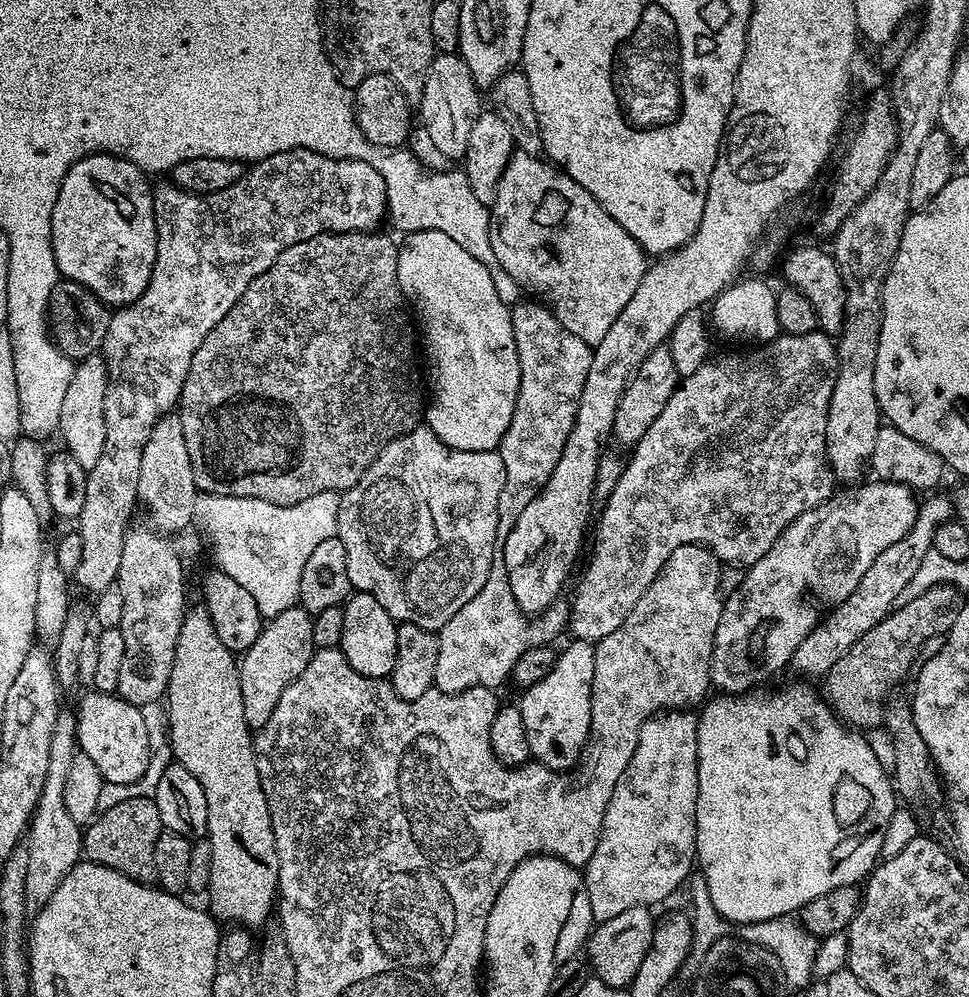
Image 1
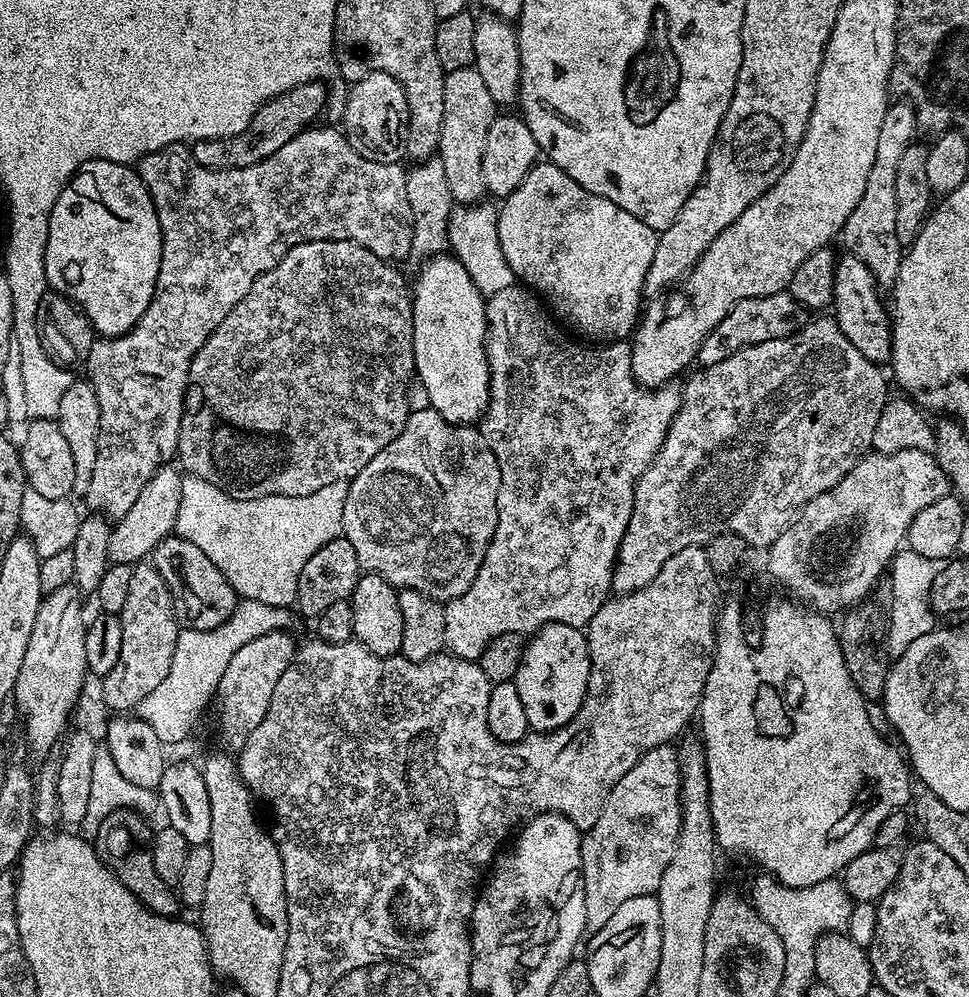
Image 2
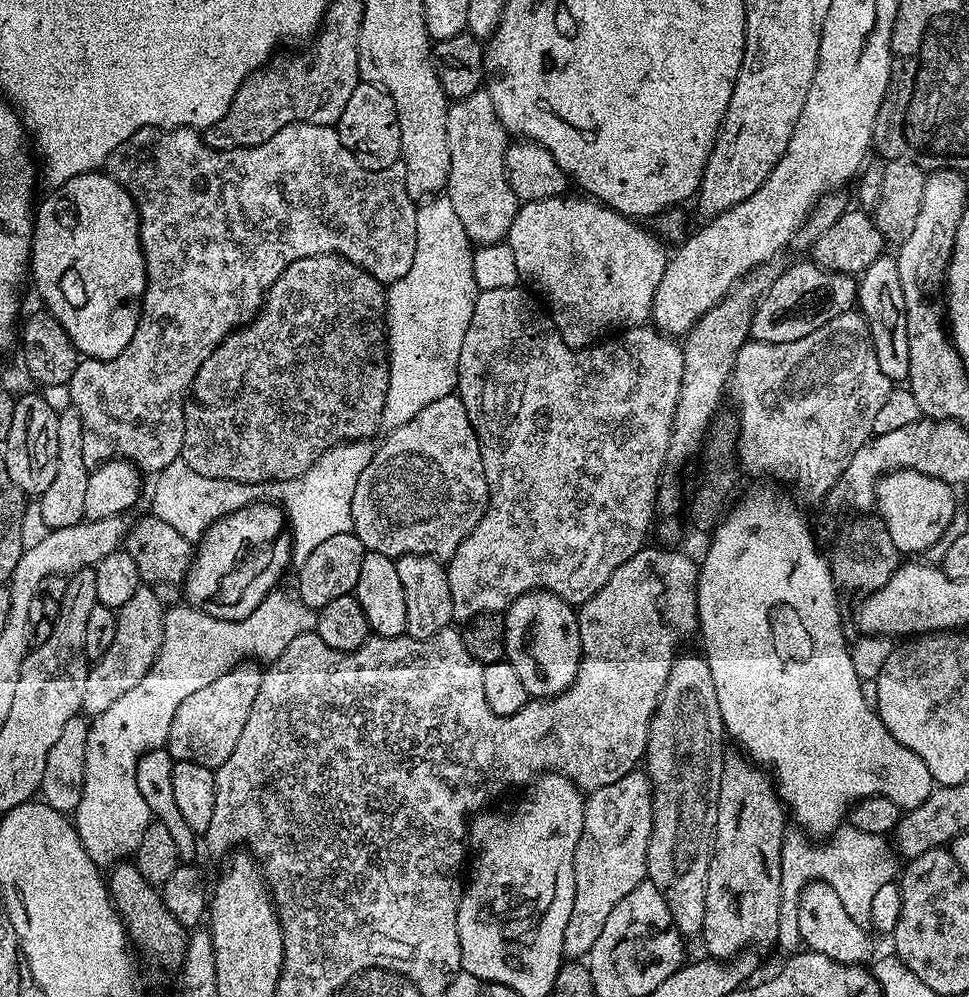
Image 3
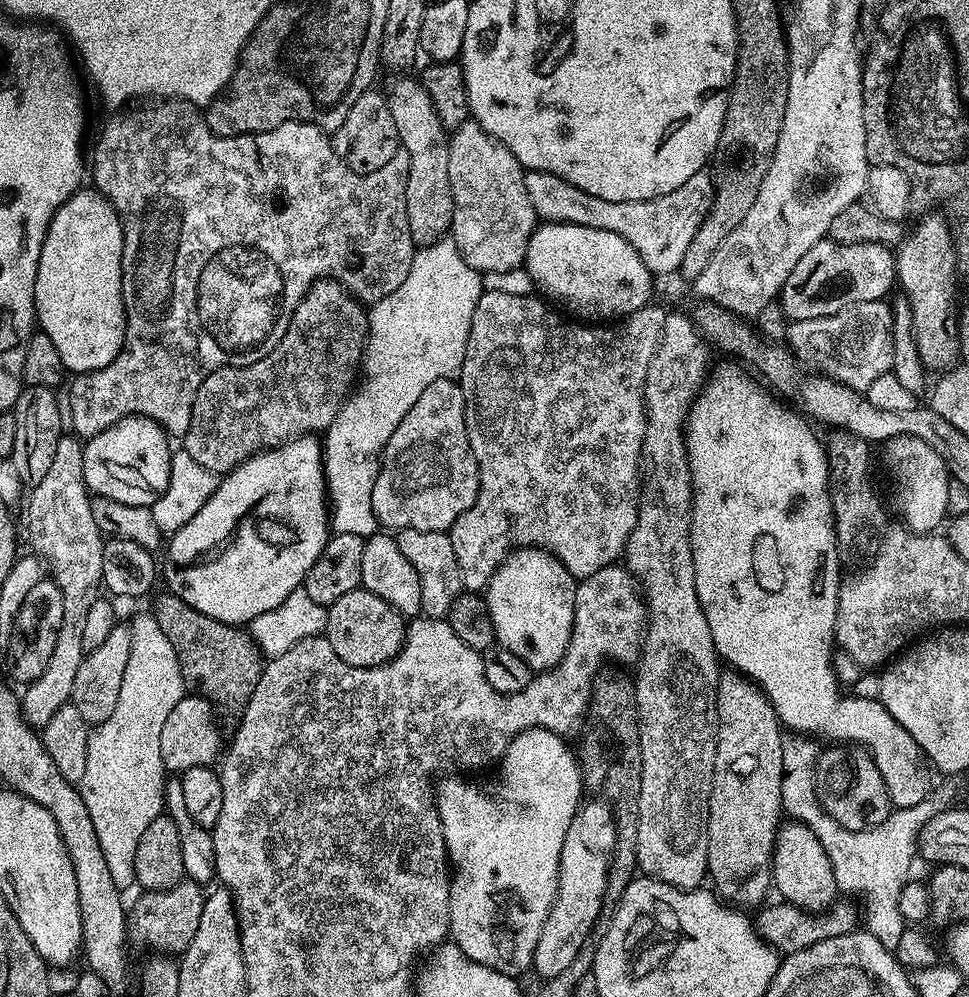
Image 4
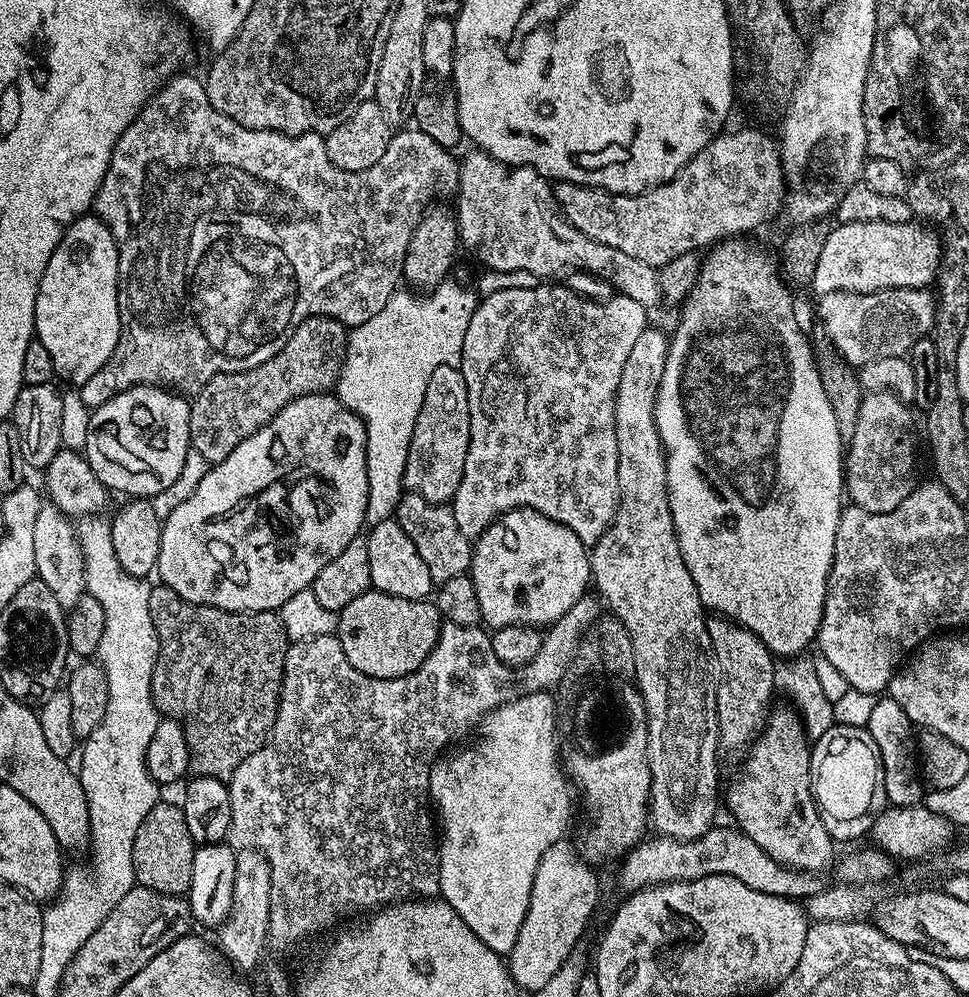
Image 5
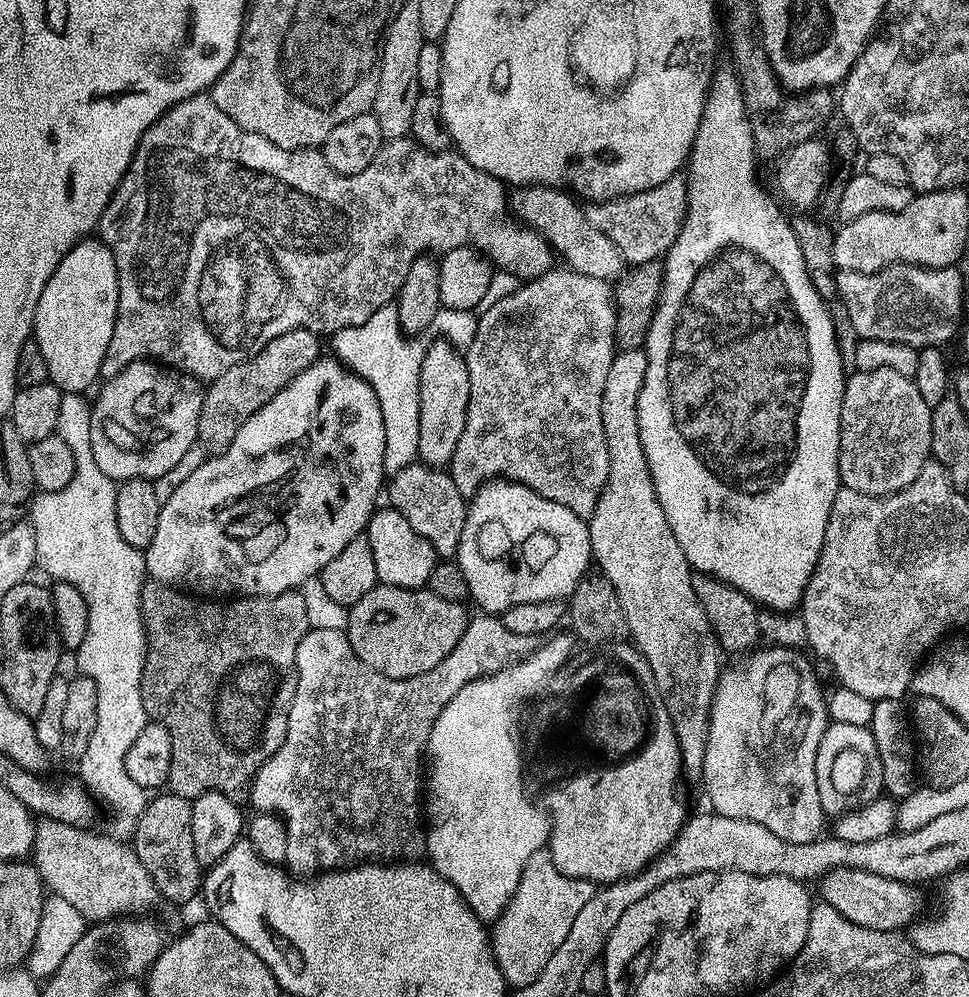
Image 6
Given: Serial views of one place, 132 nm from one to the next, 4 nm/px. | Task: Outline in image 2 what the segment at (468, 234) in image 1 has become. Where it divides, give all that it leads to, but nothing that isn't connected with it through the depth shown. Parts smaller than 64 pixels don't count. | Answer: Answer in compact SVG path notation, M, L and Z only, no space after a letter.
M480 202L475 206L453 207L452 217L448 219L448 243L451 251L462 262L462 266L466 266L466 274L470 274L474 286L478 286L485 298L517 283L516 275L510 270L498 242L497 215L495 207L491 208L488 202Z

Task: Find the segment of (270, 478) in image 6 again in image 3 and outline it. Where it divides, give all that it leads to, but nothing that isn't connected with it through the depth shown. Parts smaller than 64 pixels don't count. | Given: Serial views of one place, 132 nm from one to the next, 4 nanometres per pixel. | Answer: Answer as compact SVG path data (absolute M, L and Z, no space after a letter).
M272 502L249 504L215 520L198 541L188 577L184 579L183 599L189 605L219 620L245 620L277 587L284 567L292 559L292 541L287 535L276 535L285 523L283 511L276 512Z

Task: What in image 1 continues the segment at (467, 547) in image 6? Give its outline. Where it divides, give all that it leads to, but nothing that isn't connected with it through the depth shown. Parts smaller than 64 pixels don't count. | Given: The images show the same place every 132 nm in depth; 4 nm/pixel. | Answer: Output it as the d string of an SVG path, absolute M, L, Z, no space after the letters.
M573 639L559 649L554 666L546 678L523 689L518 707L526 722L526 742L530 742L531 759L555 772L576 767L588 734L592 730L592 683L596 673L596 649L587 640Z

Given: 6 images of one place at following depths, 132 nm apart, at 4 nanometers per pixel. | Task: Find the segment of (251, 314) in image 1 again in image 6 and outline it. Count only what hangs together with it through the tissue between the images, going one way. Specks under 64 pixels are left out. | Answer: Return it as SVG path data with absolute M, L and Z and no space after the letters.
M305 328L278 334L278 338L274 338L274 342L267 344L261 352L254 354L249 360L230 366L217 380L205 387L196 438L209 457L222 455L230 442L234 442L234 434L242 430L242 422L246 422L246 418L258 414L258 410L262 410L262 406L266 406L266 402L270 402L274 394L278 394L294 378L298 378L302 370L321 359L320 340L317 333Z

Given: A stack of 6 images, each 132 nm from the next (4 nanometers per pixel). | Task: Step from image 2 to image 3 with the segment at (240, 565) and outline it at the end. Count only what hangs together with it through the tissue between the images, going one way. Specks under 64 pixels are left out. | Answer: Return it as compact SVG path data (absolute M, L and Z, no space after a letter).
M349 440L336 444L326 449L314 462L314 466L310 466L310 470L306 470L302 476L270 484L243 484L222 478L206 478L206 474L190 470L190 466L186 466L181 458L170 462L170 466L166 466L155 477L150 512L162 518L162 522L166 522L172 529L178 530L182 538L196 542L215 520L223 516L242 510L249 504L267 500L279 502L286 513L287 527L292 527L291 563L299 566L306 562L306 558L310 558L314 550L318 550L318 546L322 546L322 542L326 542L326 538L352 531L354 486L362 470L366 470L372 461L374 448L370 445L368 440Z

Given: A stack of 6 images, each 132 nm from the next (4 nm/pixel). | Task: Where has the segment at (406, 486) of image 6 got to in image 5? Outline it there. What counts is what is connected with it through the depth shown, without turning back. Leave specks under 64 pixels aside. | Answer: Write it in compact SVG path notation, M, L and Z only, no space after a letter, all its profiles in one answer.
M405 491L394 518L402 530L410 534L410 542L414 542L418 554L422 554L422 562L426 562L426 570L430 570L433 585L439 586L450 578L463 576L471 569L473 541L458 530L458 522L454 522L454 514L448 504L435 504L416 492Z

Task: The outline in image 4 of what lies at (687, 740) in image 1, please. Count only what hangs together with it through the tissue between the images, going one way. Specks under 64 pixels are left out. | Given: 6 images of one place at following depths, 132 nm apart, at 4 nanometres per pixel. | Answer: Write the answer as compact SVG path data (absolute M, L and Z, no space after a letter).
M592 798L581 803L576 809L576 816L570 822L570 830L566 830L566 838L562 838L562 858L560 859L560 877L558 878L558 890L556 901L546 918L546 926L542 926L542 934L538 938L538 946L534 950L532 968L540 975L540 978L549 980L554 974L562 974L570 962L574 962L578 950L593 935L592 927L596 924L600 912L605 911L604 891L606 890L606 878L610 867L610 853L616 845L616 819L612 808L605 800Z

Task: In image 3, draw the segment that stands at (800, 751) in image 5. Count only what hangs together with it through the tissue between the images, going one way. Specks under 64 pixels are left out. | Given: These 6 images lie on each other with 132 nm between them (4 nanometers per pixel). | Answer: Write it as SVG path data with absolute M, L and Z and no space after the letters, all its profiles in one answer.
M813 880L800 892L800 899L796 901L798 910L798 930L801 941L811 951L826 954L839 964L860 966L864 959L872 952L872 944L868 941L865 925L854 922L850 914L846 914L846 906L842 906L842 898L834 894L834 886L825 884L822 880Z

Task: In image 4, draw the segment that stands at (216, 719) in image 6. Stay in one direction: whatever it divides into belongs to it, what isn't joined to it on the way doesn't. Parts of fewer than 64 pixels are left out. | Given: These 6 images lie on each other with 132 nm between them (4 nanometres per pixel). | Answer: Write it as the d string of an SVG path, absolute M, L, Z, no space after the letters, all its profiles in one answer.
M171 594L163 595L156 600L154 615L162 634L166 634L166 638L170 638L170 646L174 646L180 673L185 681L189 685L200 684L199 695L221 713L243 713L254 686L258 686L258 678L264 672L266 663L251 631L218 622L194 610L194 606L182 602L182 598Z

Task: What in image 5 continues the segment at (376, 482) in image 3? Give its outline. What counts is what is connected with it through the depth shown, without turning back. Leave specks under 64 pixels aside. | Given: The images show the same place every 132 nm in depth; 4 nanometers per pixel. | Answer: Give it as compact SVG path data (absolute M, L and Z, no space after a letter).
M455 363L443 364L430 374L430 382L426 382L426 398L422 398L422 410L418 410L418 418L414 422L414 434L410 438L410 450L404 467L404 486L409 492L416 492L435 504L448 504L458 490L458 482L462 482L462 474L466 466L466 450L470 446L470 402L466 390L466 378L462 378L459 367Z

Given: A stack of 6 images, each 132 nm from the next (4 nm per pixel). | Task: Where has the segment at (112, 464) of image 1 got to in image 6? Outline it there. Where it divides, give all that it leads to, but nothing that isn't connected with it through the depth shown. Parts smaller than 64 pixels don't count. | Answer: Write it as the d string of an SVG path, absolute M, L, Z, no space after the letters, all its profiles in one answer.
M201 94L198 96L191 96L182 102L178 102L174 107L167 108L167 110L149 126L146 130L146 134L142 134L142 138L136 147L136 153L132 159L132 164L128 168L128 172L122 178L120 185L116 187L116 193L110 198L110 202L106 206L106 210L102 214L102 218L98 225L99 239L103 240L105 246L114 254L116 277L118 278L118 310L116 311L116 325L114 326L114 334L110 338L110 346L106 346L106 358L102 358L100 375L104 378L111 378L119 374L126 366L133 364L135 360L150 360L159 362L164 366L171 366L173 369L179 370L181 373L189 376L195 376L196 379L201 382L211 382L217 380L217 378L230 366L234 366L243 360L249 360L254 354L261 352L267 344L274 342L274 338L278 338L278 334L286 334L295 328L305 328L317 334L331 334L338 330L342 330L346 326L362 326L362 322L366 322L366 318L370 318L370 314L374 314L378 310L389 307L389 305L395 301L400 287L402 286L402 282L406 278L406 270L410 270L412 263L414 263L419 256L425 255L425 253L443 254L454 250L456 247L471 245L477 251L483 253L497 269L514 274L520 277L521 281L524 282L534 279L535 276L541 276L542 274L552 271L554 267L554 253L552 247L550 247L538 233L521 223L519 219L511 218L512 220L510 220L508 216L510 217L510 192L504 181L494 178L490 174L486 174L486 170L478 170L478 166L470 166L470 162L467 158L461 156L460 153L455 150L431 152L411 138L390 140L382 145L378 150L378 154L374 154L374 162L370 162L370 166L366 166L366 170L362 170L362 174L343 176L334 170L330 170L330 166L324 161L323 151L315 148L299 148L298 151L291 152L285 148L274 146L274 142L270 142L258 134L250 134L246 130L242 130L233 120L226 118L226 114L222 114L222 110L218 110L218 106L214 106L211 95Z

